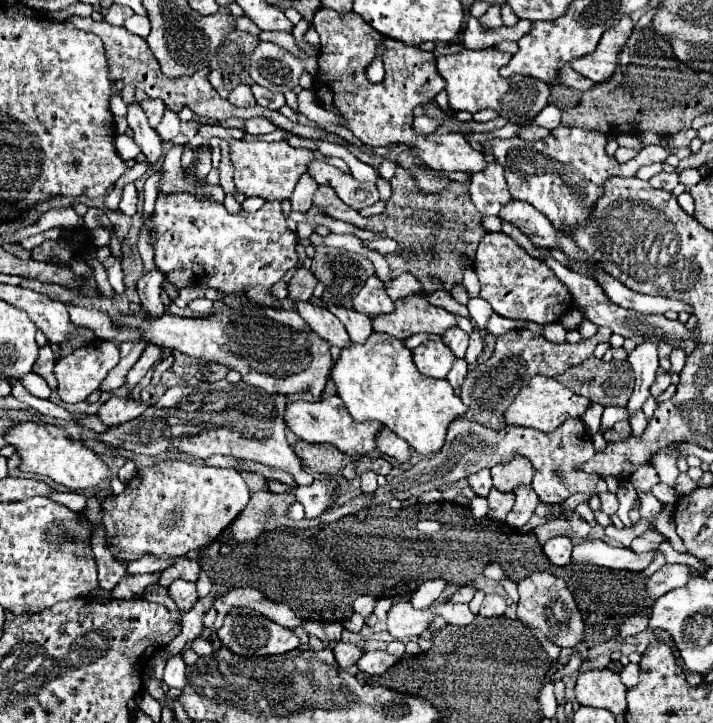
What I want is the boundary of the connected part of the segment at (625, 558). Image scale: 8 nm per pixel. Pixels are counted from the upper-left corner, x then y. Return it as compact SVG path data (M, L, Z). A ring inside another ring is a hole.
M601 540L583 542L573 548L573 562L591 562L611 570L645 570L655 558L655 550L635 554L627 548L613 548Z

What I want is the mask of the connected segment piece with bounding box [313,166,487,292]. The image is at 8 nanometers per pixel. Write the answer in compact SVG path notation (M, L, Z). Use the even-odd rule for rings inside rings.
M397 166L393 178L389 180L393 188L393 196L387 202L387 210L383 210L379 216L373 216L373 218L363 218L357 210L343 206L343 202L335 198L335 192L329 186L319 186L319 190L315 192L313 204L317 204L325 214L337 220L349 222L361 230L369 230L385 238L393 238L399 244L397 248L399 252L411 250L413 260L409 262L387 258L387 264L391 268L391 278L397 278L403 272L409 272L421 282L423 292L435 292L439 288L445 288L447 292L451 292L463 280L461 258L467 256L467 260L473 262L475 250L481 238L487 234L487 230L483 228L483 214L479 214L475 206L471 206L471 198L467 194L473 174L469 172L467 176L469 178L465 182L451 182L441 192L425 194L417 186L413 172L403 166Z

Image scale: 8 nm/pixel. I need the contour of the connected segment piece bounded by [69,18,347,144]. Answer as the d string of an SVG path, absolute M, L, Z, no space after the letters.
M69 18L71 24L75 24L79 30L85 30L85 32L91 32L91 34L97 34L101 40L103 40L103 46L105 46L105 56L107 56L107 68L109 68L109 80L111 82L123 82L123 90L121 90L121 98L125 104L131 104L131 102L143 102L147 98L159 98L163 100L165 108L173 110L173 112L179 112L181 108L191 108L195 112L195 116L199 118L209 118L209 120L227 120L231 116L237 116L241 120L249 120L249 118L255 118L255 116L265 116L265 118L271 118L271 122L277 124L279 130L285 130L285 132L291 132L291 134L297 134L301 138L315 138L315 140L325 140L325 142L333 142L333 144L343 144L347 142L345 138L339 138L335 134L327 134L327 132L321 132L317 128L311 128L307 124L301 124L301 122L291 122L287 120L281 112L273 112L273 110L265 110L261 106L249 106L249 108L237 108L237 106L231 106L227 100L223 100L215 88L209 84L207 76L209 76L209 70L203 68L199 70L199 74L193 74L193 76L187 76L187 78L167 78L161 74L159 70L159 64L155 62L155 56L151 54L147 42L137 36L137 34L131 34L127 32L125 28L121 26L113 26L105 20L101 22L95 22L91 18Z

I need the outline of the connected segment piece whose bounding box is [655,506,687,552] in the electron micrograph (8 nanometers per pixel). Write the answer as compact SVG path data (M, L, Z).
M663 506L663 514L659 514L659 518L655 520L655 526L669 540L669 544L673 546L673 550L687 552L685 546L683 546L683 542L681 542L681 538L675 534L675 522L673 522L671 510L667 510L667 506Z

